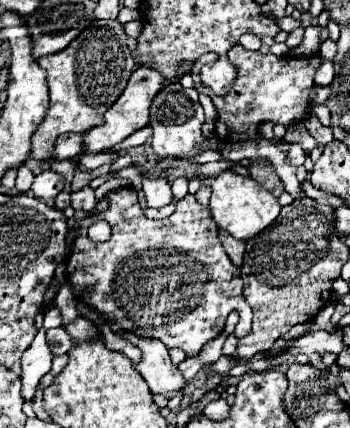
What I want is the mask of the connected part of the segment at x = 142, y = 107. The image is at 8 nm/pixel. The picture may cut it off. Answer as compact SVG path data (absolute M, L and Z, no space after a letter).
M139 66L137 70L133 70L125 92L107 110L105 124L103 126L97 126L93 130L83 132L85 134L85 148L87 148L85 152L103 152L105 148L111 148L111 146L123 142L133 132L145 128L149 124L149 106L151 106L153 98L157 96L157 92L163 88L163 82L165 82L165 76L161 72L157 72L155 68L151 68L151 66Z

